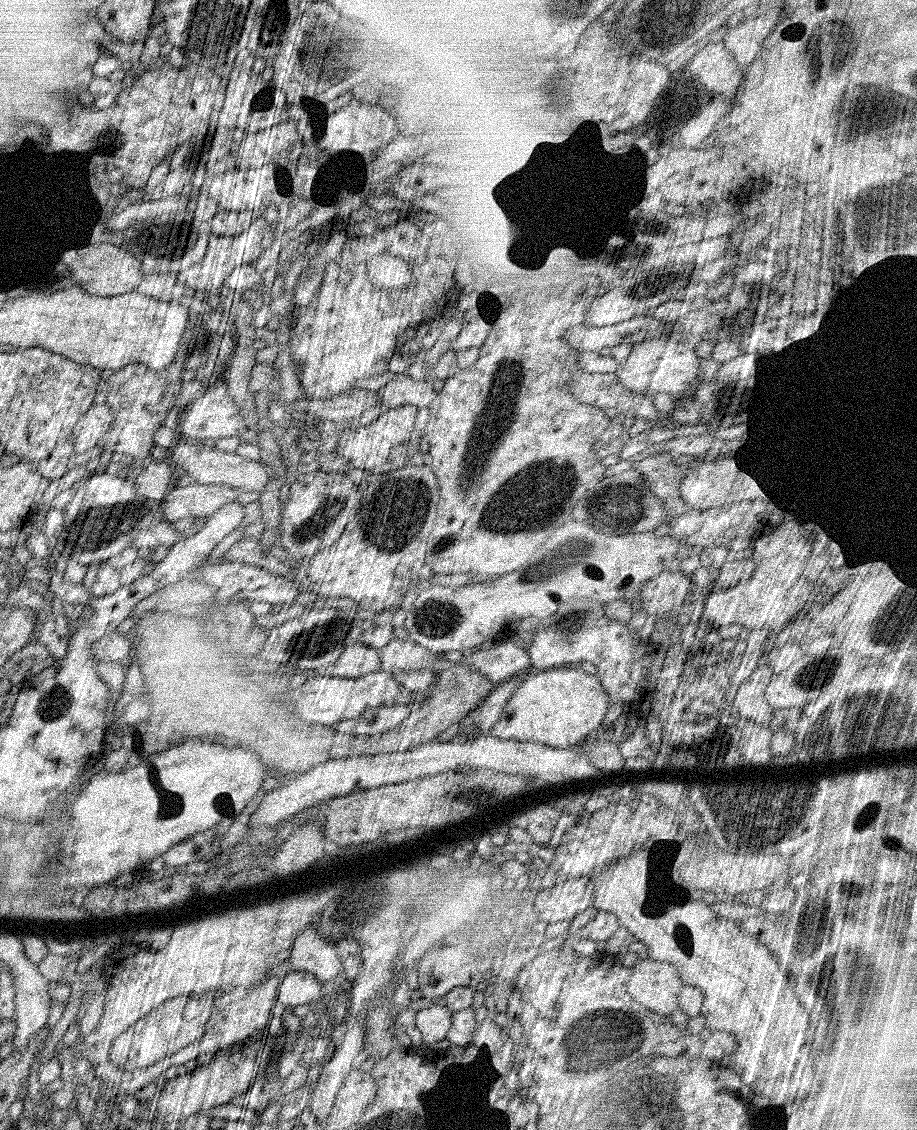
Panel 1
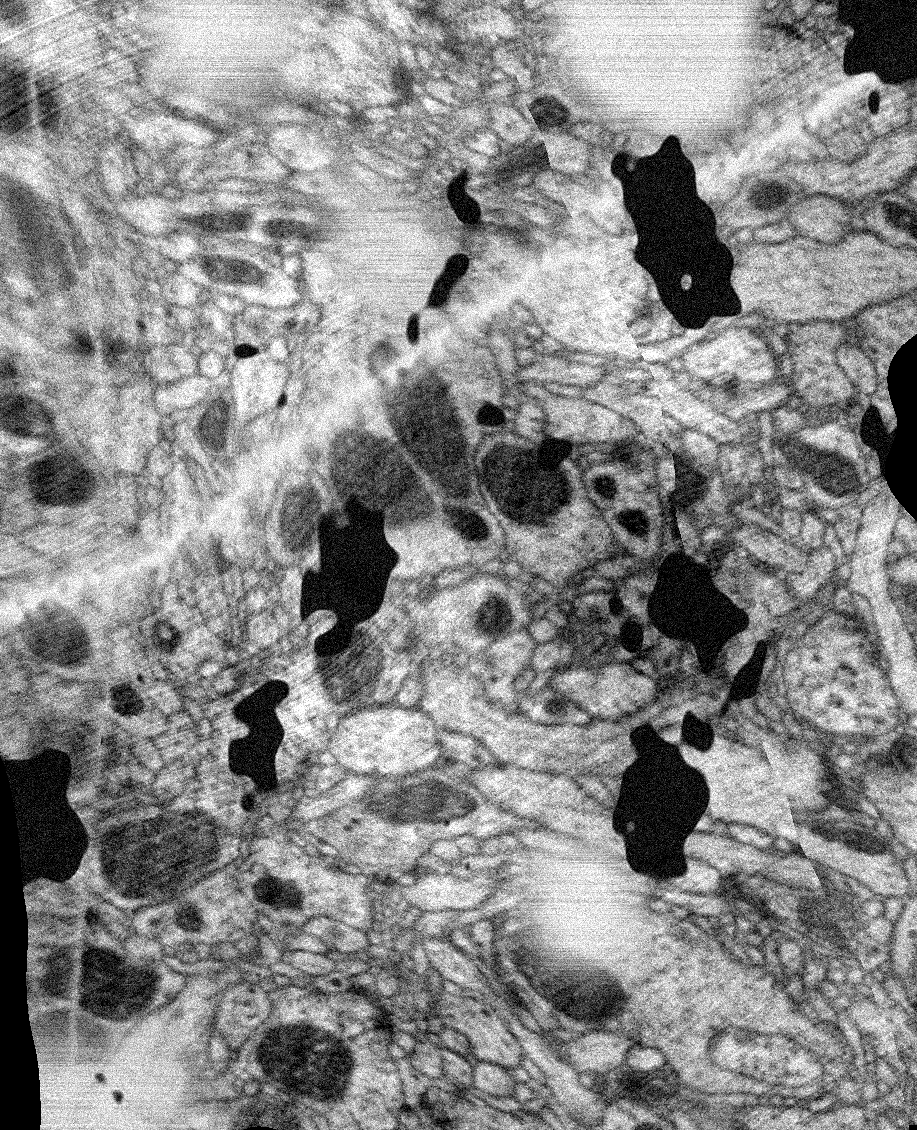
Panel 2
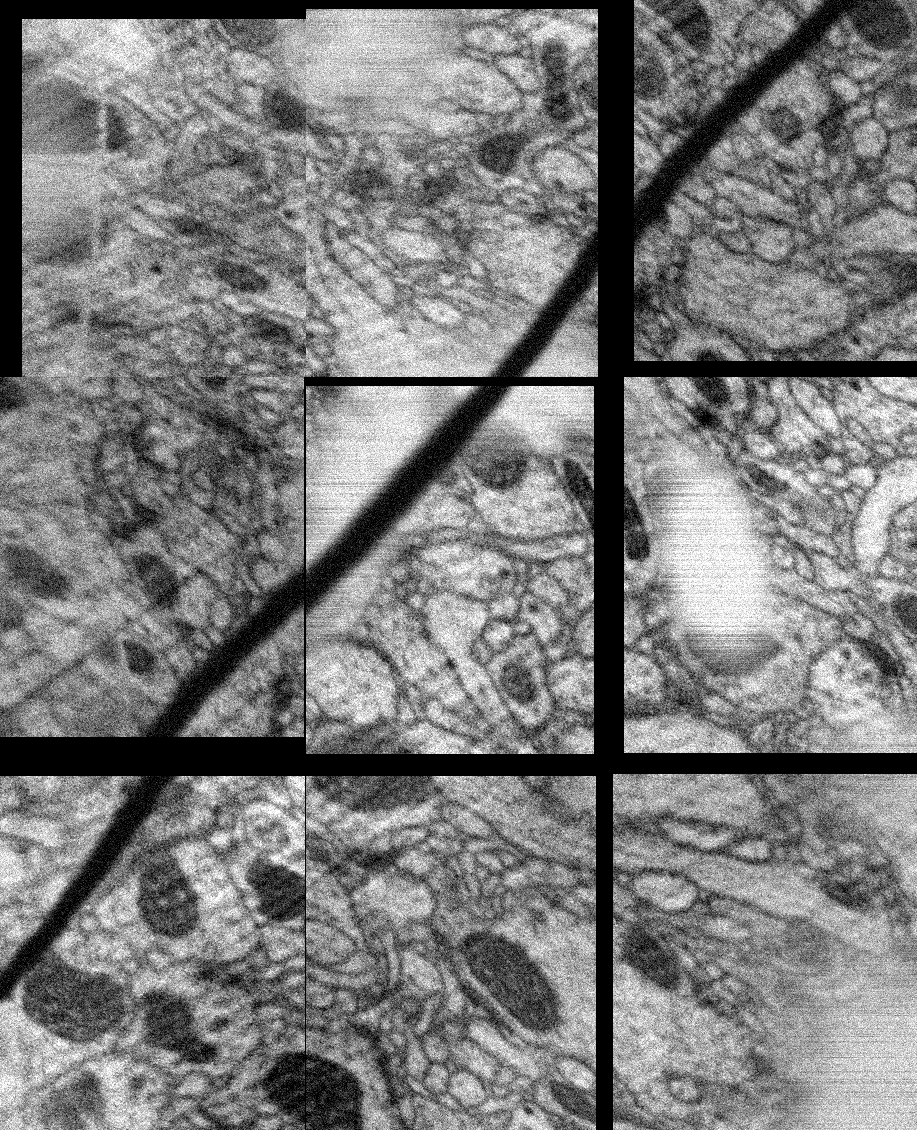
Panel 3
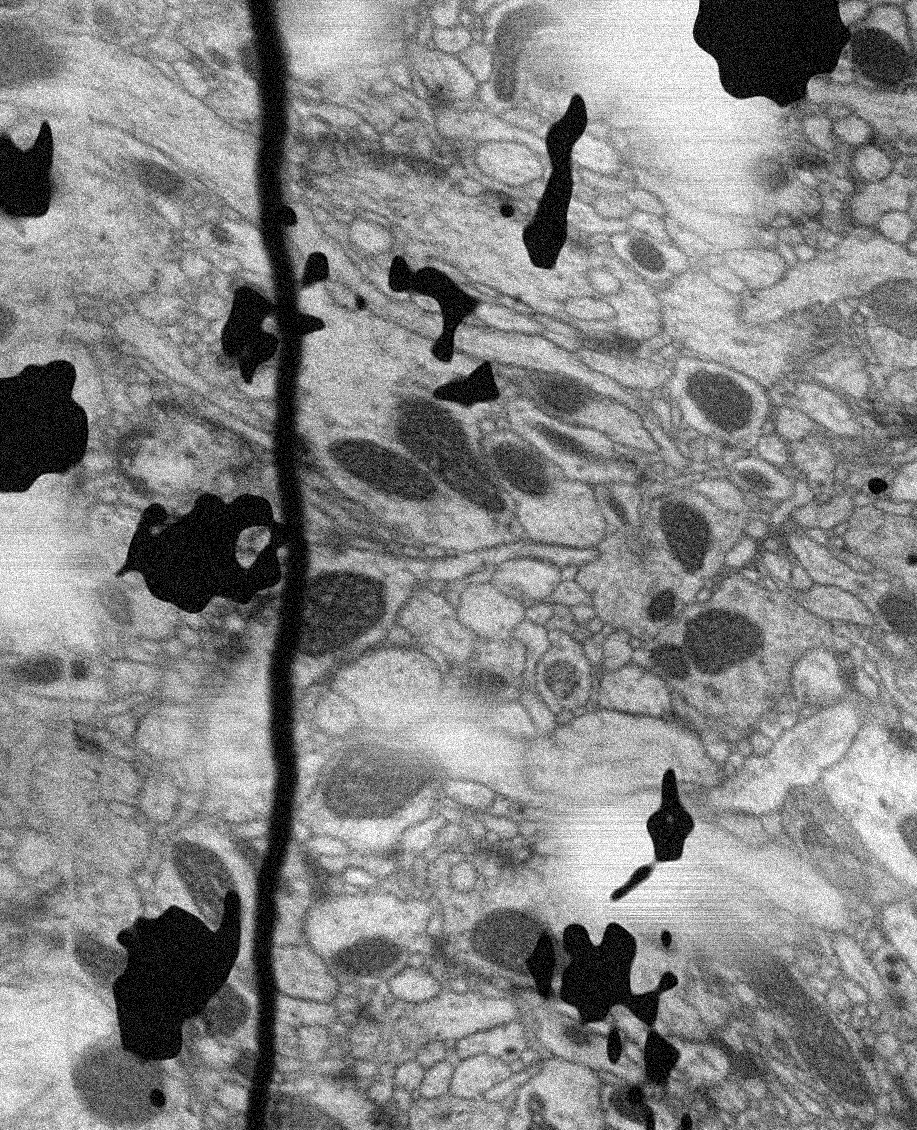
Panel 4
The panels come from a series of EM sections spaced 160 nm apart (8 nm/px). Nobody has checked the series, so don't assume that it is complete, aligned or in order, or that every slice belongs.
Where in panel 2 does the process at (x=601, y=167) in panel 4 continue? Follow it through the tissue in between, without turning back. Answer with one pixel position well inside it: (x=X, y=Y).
(x=640, y=146)

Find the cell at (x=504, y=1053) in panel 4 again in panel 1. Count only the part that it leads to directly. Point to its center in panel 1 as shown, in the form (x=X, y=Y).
(x=466, y=959)

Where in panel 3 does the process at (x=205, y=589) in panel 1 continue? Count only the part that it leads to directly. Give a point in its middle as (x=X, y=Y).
(x=789, y=582)

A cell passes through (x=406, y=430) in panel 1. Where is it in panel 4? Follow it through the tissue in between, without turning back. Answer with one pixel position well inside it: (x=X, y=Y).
(x=567, y=400)

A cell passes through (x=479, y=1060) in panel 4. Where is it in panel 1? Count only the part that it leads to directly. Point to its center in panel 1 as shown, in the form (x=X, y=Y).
(x=432, y=1023)

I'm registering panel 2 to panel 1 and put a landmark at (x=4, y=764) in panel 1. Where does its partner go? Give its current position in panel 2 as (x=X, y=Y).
(x=881, y=710)

